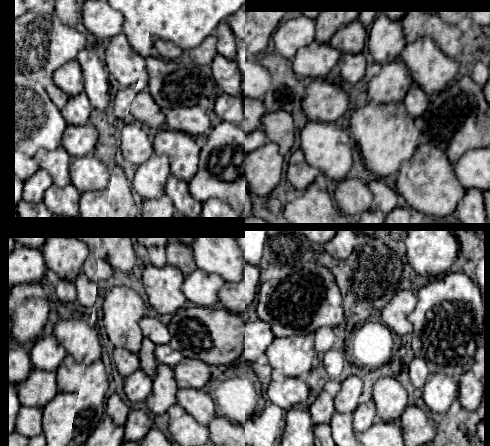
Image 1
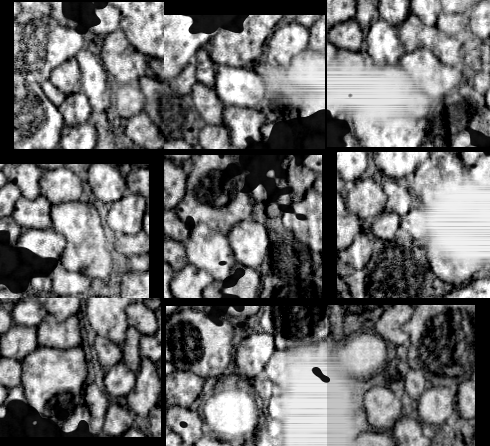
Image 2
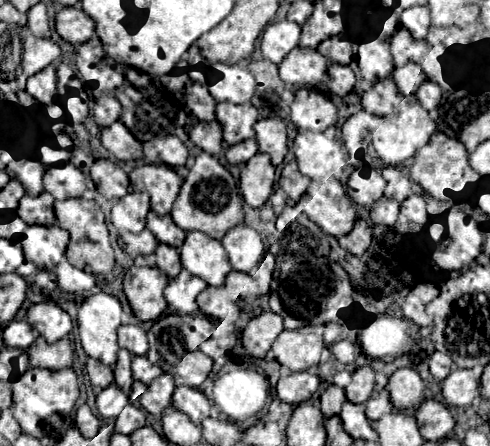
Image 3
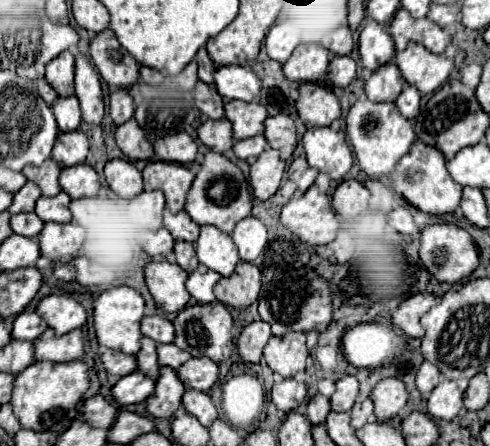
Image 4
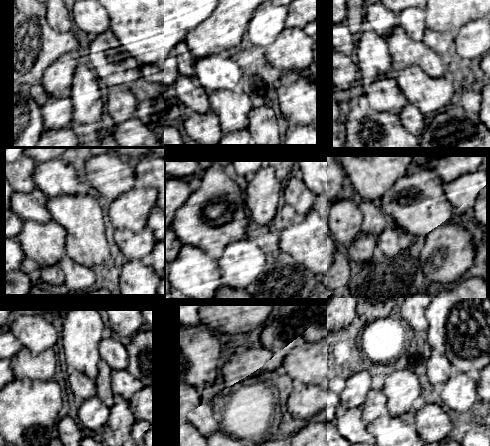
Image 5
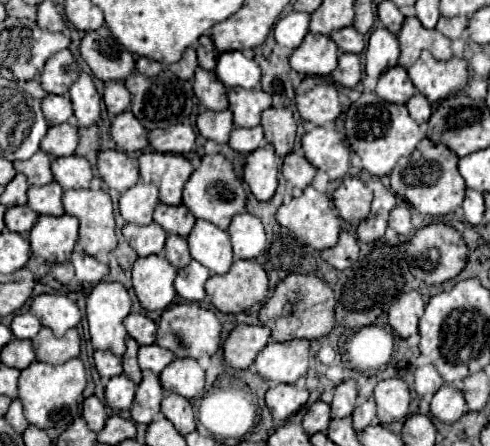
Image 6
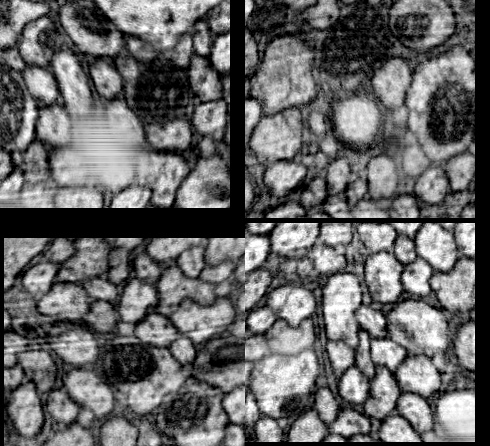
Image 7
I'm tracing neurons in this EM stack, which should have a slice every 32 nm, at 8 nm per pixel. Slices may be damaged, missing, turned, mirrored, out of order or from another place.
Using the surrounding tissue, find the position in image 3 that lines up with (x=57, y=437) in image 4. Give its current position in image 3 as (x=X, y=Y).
(x=55, y=443)

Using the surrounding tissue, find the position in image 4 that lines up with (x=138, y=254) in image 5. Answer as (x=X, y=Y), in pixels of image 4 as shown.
(x=160, y=253)

